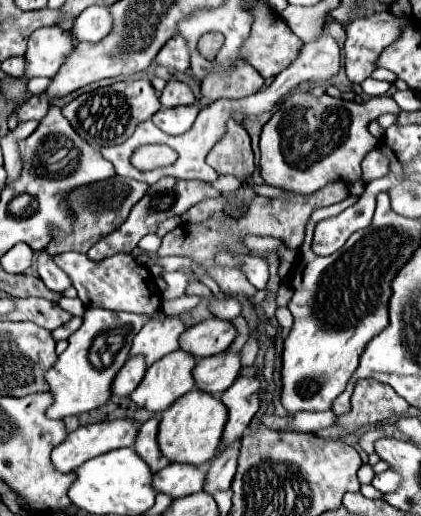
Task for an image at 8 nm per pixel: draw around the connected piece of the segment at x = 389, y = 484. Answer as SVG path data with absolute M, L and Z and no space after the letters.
M387 469L379 475L375 475L373 479L373 487L379 489L381 493L391 493L391 491L397 491L397 485L401 485L401 475L393 469Z

